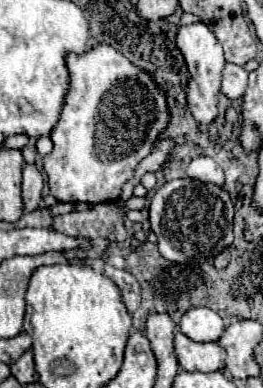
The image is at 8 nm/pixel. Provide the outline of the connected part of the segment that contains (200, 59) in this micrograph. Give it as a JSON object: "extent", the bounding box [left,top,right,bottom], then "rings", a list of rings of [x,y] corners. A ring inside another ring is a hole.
{"extent":[176,22,226,132],"rings":[[[196,22],[190,26],[180,26],[176,32],[176,46],[184,56],[188,72],[192,72],[192,78],[188,80],[188,86],[184,88],[186,100],[188,100],[188,110],[194,116],[194,120],[200,124],[200,130],[206,132],[208,126],[216,120],[218,116],[218,94],[220,94],[220,82],[222,82],[222,68],[226,64],[222,46],[218,44],[216,36],[208,30],[206,24]]]}

